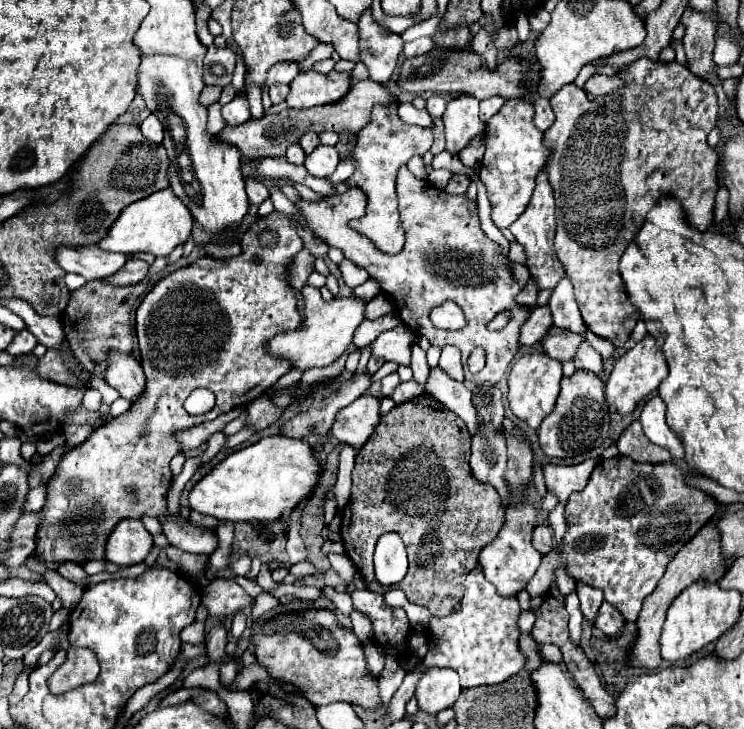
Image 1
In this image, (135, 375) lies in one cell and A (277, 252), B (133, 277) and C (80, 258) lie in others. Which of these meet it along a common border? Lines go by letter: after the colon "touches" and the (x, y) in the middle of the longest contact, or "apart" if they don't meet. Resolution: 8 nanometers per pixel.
A: touches (145, 382)
B: apart
C: apart

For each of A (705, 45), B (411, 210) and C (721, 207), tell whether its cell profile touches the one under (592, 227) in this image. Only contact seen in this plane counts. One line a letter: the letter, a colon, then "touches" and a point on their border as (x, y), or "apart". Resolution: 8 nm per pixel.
A: touches (699, 76)
B: apart
C: touches (713, 205)

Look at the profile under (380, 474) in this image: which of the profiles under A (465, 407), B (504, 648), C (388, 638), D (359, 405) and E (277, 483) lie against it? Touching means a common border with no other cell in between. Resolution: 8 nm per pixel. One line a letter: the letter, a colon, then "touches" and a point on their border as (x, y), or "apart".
A: touches (452, 411)
B: touches (464, 582)
C: touches (375, 591)
D: touches (371, 434)
E: apart

